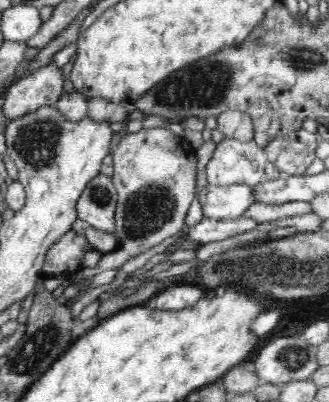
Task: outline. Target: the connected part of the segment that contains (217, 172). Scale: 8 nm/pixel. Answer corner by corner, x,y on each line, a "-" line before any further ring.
224,137
206,166
208,183
216,186
234,184
254,186
265,180
268,160
263,147
252,138
242,141

